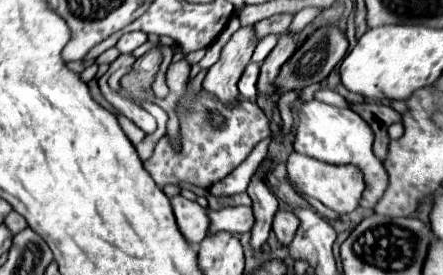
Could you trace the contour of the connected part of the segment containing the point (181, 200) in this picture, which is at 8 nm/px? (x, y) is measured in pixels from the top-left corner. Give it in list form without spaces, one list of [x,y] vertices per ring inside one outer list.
[[[175,196],[171,198],[171,208],[173,214],[177,218],[177,226],[181,230],[181,234],[187,238],[187,242],[201,242],[207,234],[207,226],[209,226],[209,218],[205,208],[201,208],[197,202],[187,200],[185,196]]]

